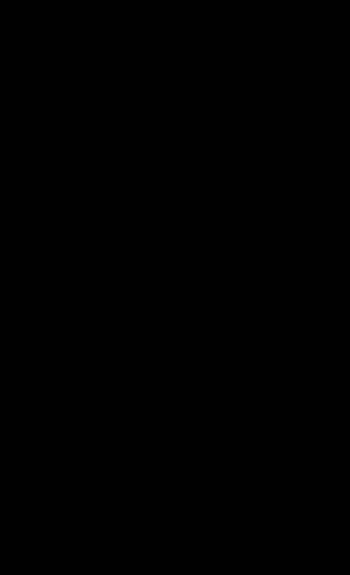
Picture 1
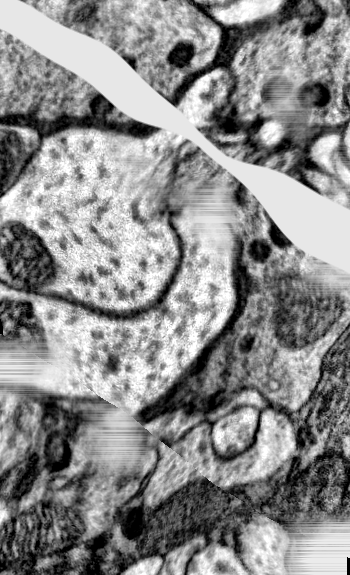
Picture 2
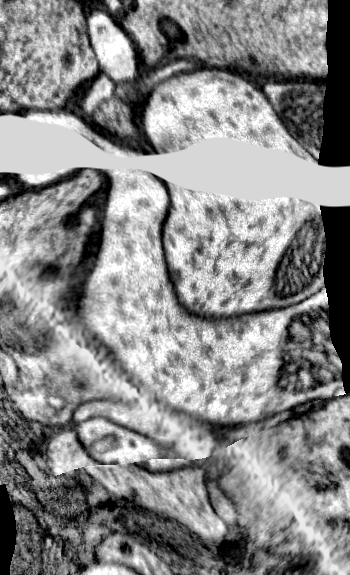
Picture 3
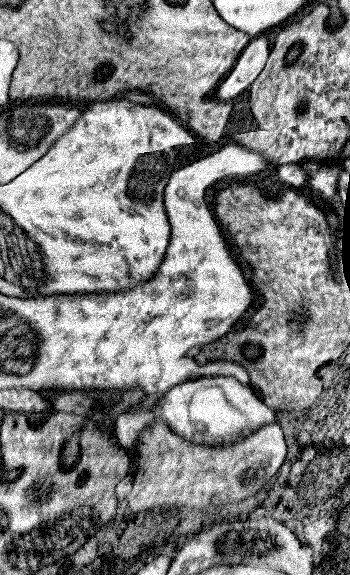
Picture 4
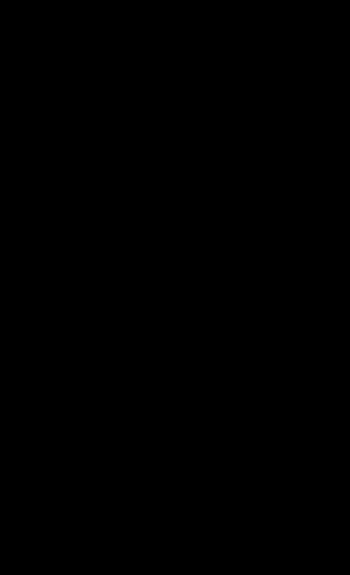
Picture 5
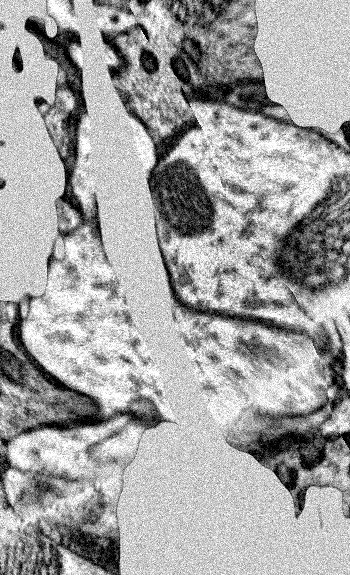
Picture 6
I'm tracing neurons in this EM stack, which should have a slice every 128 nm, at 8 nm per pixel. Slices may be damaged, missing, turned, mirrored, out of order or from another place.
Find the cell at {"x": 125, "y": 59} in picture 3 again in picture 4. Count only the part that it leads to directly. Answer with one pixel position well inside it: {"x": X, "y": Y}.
{"x": 248, "y": 65}

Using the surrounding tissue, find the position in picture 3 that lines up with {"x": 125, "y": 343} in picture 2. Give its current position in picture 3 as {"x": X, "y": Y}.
{"x": 207, "y": 341}

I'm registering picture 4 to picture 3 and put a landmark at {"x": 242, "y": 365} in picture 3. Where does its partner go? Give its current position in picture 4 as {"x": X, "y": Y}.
{"x": 64, "y": 336}

